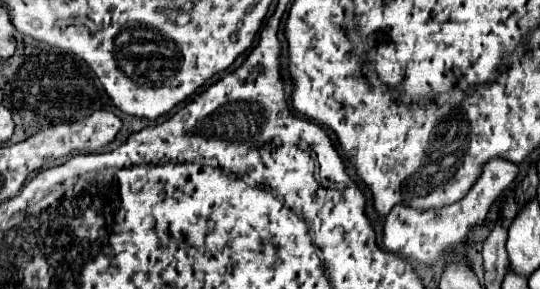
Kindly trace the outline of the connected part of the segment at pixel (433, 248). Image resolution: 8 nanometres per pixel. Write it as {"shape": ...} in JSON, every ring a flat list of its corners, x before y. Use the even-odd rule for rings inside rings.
{"shape":[[494,158,484,164,476,184,454,206,434,210,410,210,408,206,394,206,394,210,390,210,390,214,386,216,384,224,384,236,382,236,384,248,408,260,418,260,424,264,436,262,442,254,446,254,446,250,454,250,458,244,462,244,474,226,480,226,484,222,492,202,510,188,516,174,518,168,514,162]]}

